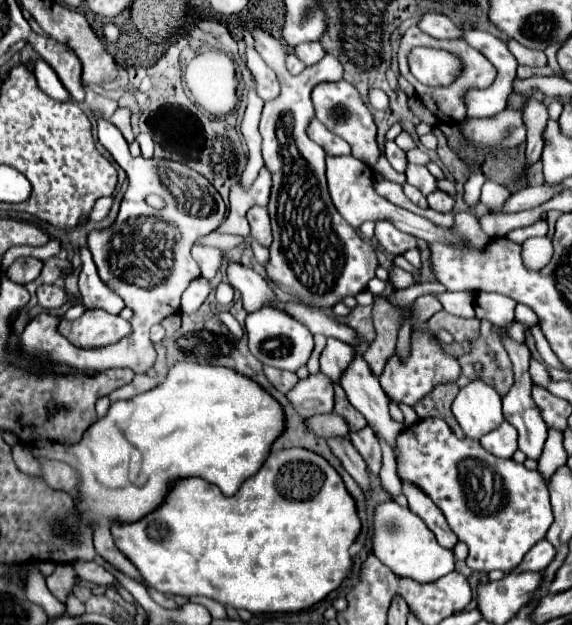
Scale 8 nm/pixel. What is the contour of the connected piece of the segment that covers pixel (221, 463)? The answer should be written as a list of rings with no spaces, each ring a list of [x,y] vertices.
[[[180,361],[154,389],[132,399],[112,403],[106,417],[88,427],[80,443],[66,449],[59,443],[41,440],[28,446],[28,449],[36,459],[64,461],[78,469],[82,499],[76,509],[80,515],[92,515],[96,501],[96,519],[92,517],[94,525],[100,517],[108,521],[132,523],[152,513],[160,501],[164,501],[164,495],[174,479],[202,477],[204,481],[216,485],[224,495],[234,495],[240,485],[262,467],[264,459],[270,455],[272,443],[284,433],[284,429],[286,415],[282,405],[254,379],[228,367]]]

